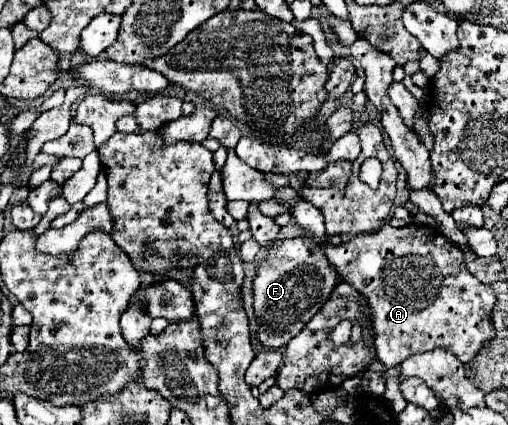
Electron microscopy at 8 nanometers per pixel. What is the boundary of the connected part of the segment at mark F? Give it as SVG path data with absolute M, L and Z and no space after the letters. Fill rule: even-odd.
M296 237L278 241L268 249L268 255L258 265L254 279L254 311L256 337L266 349L280 349L320 311L332 287L340 281L334 267L330 267L322 247L310 237Z

